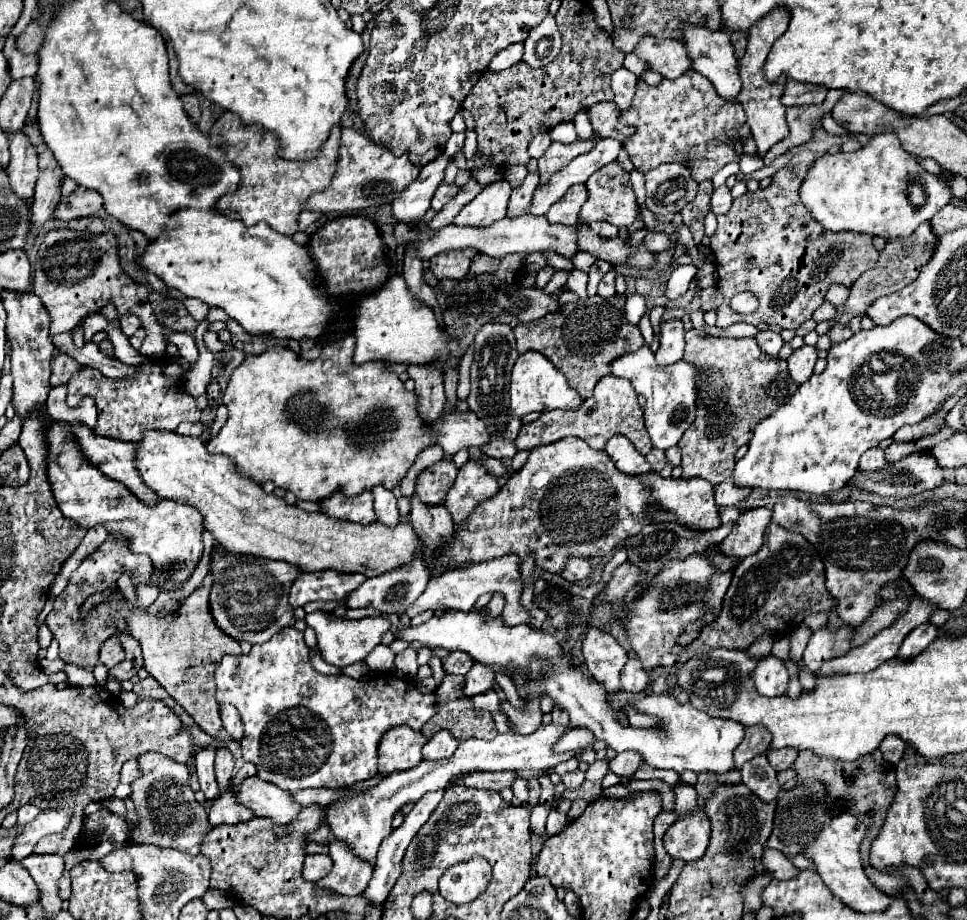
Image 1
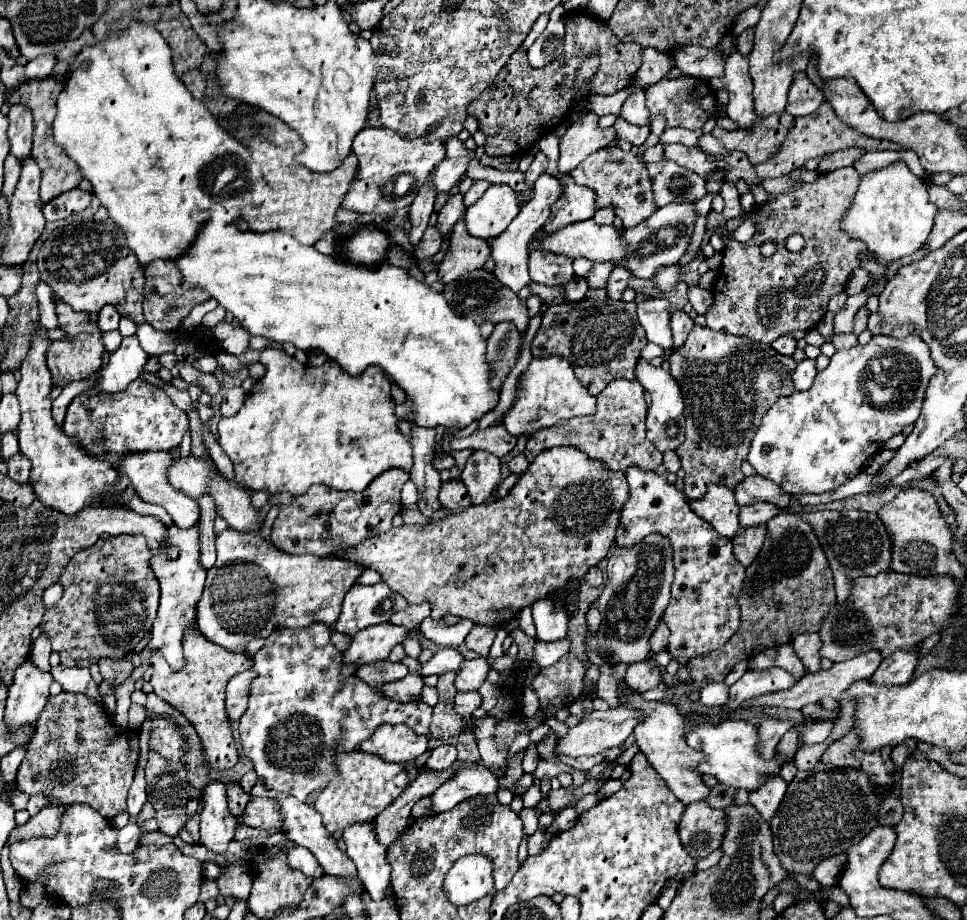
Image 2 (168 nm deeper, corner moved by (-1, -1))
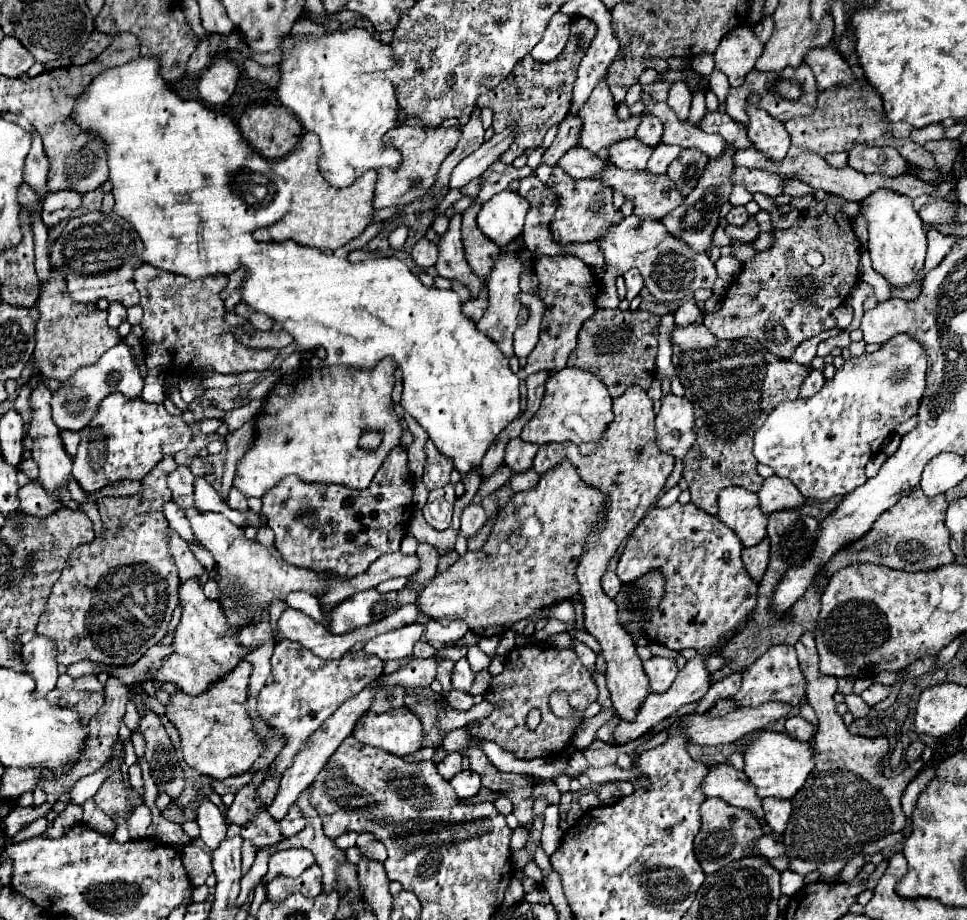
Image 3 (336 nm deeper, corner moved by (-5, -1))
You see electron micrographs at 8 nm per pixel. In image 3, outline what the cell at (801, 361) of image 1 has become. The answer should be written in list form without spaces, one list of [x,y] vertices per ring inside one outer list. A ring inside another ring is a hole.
[[[811,370],[811,372],[809,372],[809,376],[805,378],[803,386],[801,386],[801,392],[799,392],[799,396],[801,396],[801,398],[813,396],[815,392],[819,392],[819,390],[821,390],[823,382],[825,382],[825,378],[823,378],[821,370]]]

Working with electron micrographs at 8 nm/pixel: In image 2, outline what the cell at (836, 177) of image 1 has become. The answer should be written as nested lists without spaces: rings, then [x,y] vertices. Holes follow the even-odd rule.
[[[895,162],[887,168],[881,168],[879,172],[861,176],[859,190],[847,216],[843,218],[843,226],[851,236],[867,244],[867,250],[875,256],[877,264],[889,266],[891,262],[921,248],[933,228],[935,212],[937,206],[929,202],[923,180],[911,174],[903,162]]]

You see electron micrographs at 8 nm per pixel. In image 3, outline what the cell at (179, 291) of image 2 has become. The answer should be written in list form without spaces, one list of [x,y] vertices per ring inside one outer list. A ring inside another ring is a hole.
[[[141,264],[135,270],[135,286],[145,312],[141,328],[147,368],[189,374],[207,364],[219,374],[243,374],[249,370],[267,370],[275,360],[277,350],[251,350],[241,346],[223,322],[225,306],[219,292],[227,286],[227,276],[219,274],[191,280],[187,276],[175,276],[173,272],[163,272],[151,264]]]

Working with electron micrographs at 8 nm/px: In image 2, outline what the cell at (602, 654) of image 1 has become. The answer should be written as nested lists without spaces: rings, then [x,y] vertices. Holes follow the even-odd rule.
[[[631,692],[623,700],[625,700],[623,704],[631,704],[635,708],[641,708],[647,714],[647,718],[635,728],[633,734],[635,734],[635,740],[637,740],[641,752],[647,756],[647,760],[653,764],[653,768],[659,772],[659,776],[667,782],[671,792],[683,804],[707,800],[709,798],[709,786],[703,782],[701,772],[697,772],[697,764],[705,762],[705,754],[703,752],[695,752],[693,748],[687,746],[685,736],[683,736],[683,732],[685,732],[683,716],[679,714],[679,710],[673,704],[647,702],[637,692]]]

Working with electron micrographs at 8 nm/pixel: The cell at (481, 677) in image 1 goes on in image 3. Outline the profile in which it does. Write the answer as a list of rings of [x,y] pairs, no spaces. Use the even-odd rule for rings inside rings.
[[[461,658],[461,660],[455,664],[455,670],[453,670],[453,678],[451,678],[453,688],[455,688],[455,690],[469,692],[473,680],[475,680],[475,672],[471,670],[467,658]]]

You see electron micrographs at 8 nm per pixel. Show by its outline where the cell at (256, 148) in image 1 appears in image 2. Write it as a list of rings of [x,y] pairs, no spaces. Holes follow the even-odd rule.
[[[259,112],[257,116],[241,118],[239,128],[233,134],[239,140],[243,140],[247,144],[247,148],[253,152],[251,156],[261,166],[263,178],[271,186],[273,200],[275,200],[271,204],[249,210],[245,220],[249,222],[251,230],[255,230],[255,232],[283,230],[283,232],[293,234],[301,244],[313,246],[315,242],[319,242],[327,232],[331,232],[337,226],[335,214],[359,170],[359,162],[353,154],[335,172],[329,172],[329,174],[311,172],[305,166],[295,162],[297,132],[267,112]]]

